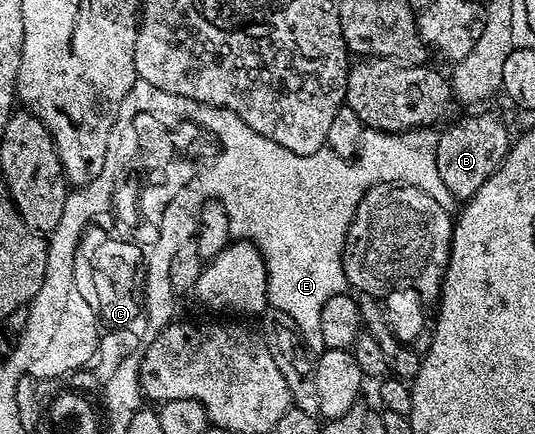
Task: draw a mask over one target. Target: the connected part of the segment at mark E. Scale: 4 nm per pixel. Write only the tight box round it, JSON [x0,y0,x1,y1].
[188,116,456,352]

